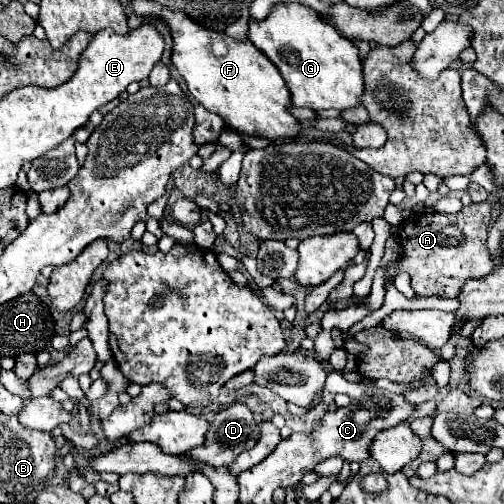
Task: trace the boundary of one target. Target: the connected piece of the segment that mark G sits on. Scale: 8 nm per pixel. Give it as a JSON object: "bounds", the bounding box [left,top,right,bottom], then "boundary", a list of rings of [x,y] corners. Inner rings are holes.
{"bounds":[249,3,365,111],"boundary":[[[279,3],[265,21],[257,23],[249,19],[249,41],[281,71],[295,107],[309,107],[313,111],[345,111],[361,105],[365,79],[355,43],[337,33],[335,27],[325,23],[307,5]]]}

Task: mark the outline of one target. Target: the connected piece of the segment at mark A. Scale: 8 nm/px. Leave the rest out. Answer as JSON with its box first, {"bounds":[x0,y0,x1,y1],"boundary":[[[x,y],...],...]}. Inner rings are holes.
{"bounds":[385,203,493,299],"boundary":[[[471,203],[459,213],[413,213],[397,227],[397,243],[401,253],[385,265],[385,285],[391,285],[395,275],[405,271],[417,295],[437,295],[453,299],[459,295],[467,279],[481,279],[493,271],[487,249],[487,229],[491,223],[489,203]]]}

